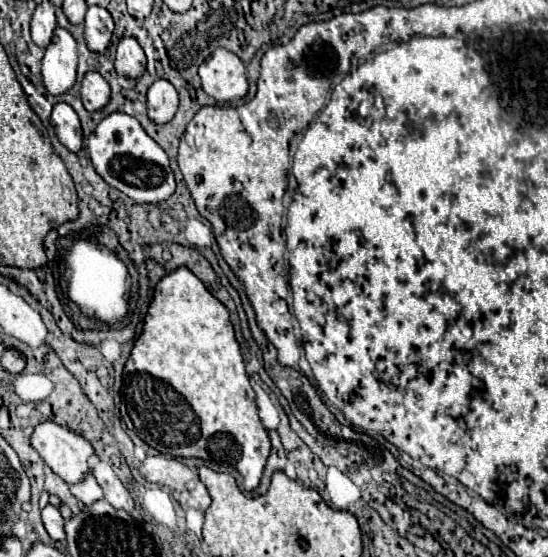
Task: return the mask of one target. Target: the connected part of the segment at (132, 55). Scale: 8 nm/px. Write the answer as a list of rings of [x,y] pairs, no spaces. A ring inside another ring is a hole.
[[[122,38],[116,48],[116,58],[114,58],[116,72],[126,78],[138,78],[146,70],[146,56],[140,44],[134,38]]]

